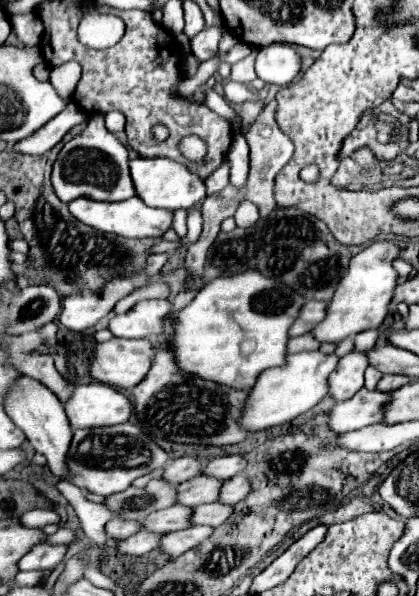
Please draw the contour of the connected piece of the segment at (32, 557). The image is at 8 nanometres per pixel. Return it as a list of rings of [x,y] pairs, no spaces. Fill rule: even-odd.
[[[36,544],[24,558],[18,562],[20,570],[52,570],[64,558],[66,546],[48,546]]]

